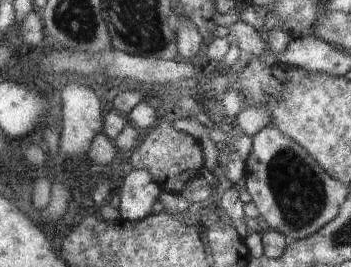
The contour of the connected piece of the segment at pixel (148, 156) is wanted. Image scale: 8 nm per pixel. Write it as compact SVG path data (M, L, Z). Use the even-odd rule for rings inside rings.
M158 123L142 135L139 145L132 151L133 169L146 169L162 191L180 194L188 181L198 178L204 166L204 152L199 141L193 136L175 130L171 123Z

